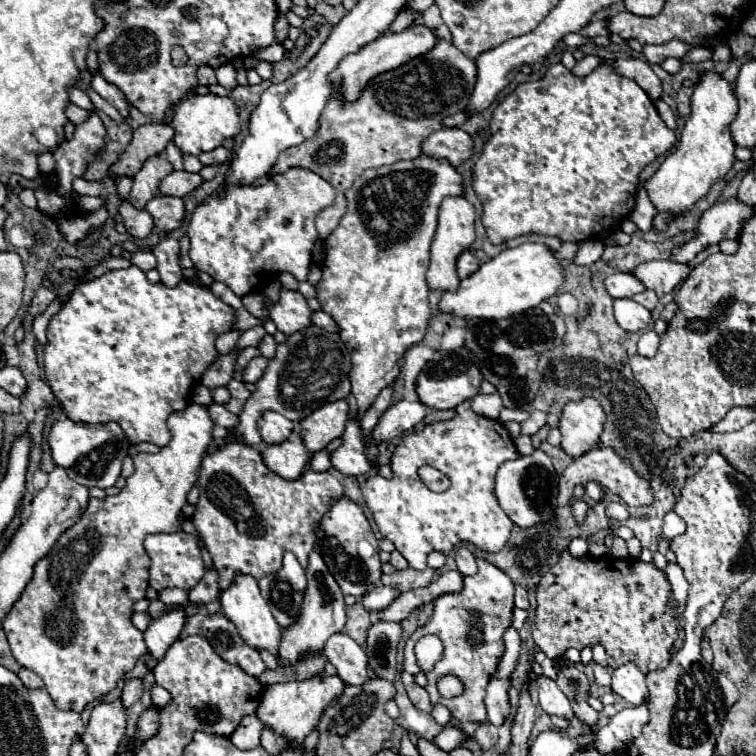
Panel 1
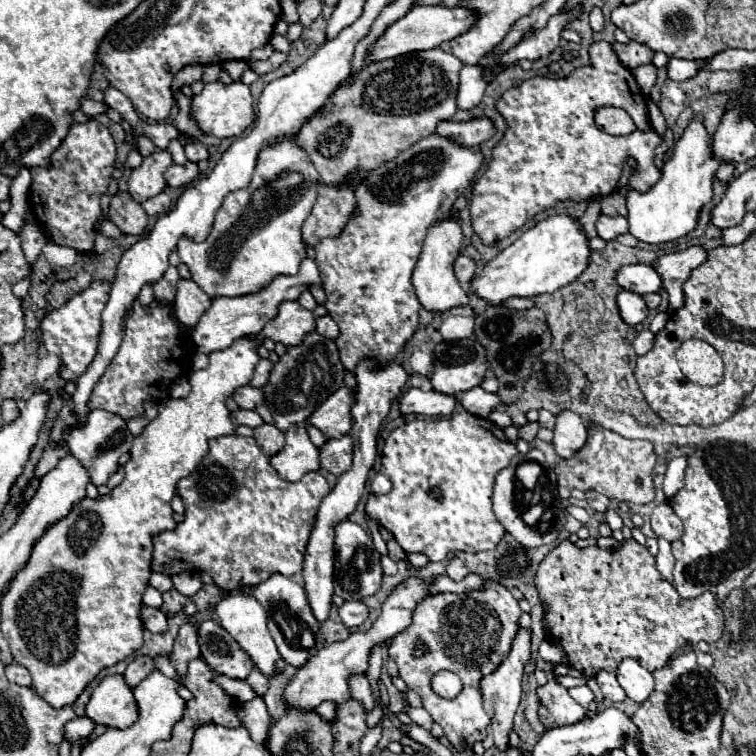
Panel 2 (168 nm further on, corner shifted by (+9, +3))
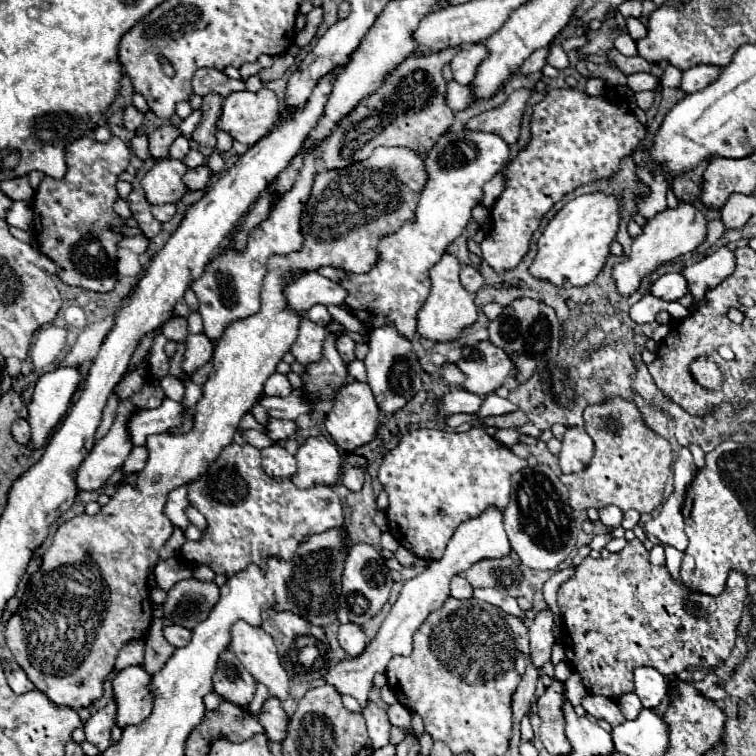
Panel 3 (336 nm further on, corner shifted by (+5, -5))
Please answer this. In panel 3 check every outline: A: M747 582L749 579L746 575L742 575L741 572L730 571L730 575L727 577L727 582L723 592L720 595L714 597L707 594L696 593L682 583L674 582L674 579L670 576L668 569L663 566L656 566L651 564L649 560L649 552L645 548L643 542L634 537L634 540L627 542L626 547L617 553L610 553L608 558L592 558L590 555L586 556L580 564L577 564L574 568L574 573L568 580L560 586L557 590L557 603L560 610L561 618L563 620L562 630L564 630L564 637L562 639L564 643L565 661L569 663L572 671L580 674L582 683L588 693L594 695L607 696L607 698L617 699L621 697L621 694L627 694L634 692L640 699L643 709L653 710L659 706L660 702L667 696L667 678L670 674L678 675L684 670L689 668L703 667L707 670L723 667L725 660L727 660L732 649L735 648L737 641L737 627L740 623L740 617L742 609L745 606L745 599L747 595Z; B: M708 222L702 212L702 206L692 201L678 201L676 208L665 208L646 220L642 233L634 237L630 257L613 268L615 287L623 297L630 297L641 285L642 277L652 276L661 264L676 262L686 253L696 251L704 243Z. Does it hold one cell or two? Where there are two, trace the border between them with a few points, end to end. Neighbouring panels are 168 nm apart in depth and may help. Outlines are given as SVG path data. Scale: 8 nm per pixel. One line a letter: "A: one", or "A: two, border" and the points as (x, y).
A: two, border (665, 677), (653, 667), (638, 666), (632, 673), (633, 690)
B: one

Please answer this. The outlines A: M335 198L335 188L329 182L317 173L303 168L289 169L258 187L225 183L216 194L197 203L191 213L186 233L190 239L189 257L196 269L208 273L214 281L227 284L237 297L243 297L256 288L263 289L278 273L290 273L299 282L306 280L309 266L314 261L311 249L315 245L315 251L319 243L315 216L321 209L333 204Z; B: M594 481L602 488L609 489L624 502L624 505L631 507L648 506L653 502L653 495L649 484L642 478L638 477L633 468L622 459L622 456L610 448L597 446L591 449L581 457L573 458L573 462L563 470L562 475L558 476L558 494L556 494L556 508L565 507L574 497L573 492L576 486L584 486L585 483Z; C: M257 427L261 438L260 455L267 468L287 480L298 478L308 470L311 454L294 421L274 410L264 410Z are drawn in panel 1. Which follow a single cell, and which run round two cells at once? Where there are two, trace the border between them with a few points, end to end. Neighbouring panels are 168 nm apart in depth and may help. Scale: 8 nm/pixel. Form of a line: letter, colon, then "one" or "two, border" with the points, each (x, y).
A: one
B: one
C: two, border (296, 424), (285, 440), (273, 444), (261, 443)

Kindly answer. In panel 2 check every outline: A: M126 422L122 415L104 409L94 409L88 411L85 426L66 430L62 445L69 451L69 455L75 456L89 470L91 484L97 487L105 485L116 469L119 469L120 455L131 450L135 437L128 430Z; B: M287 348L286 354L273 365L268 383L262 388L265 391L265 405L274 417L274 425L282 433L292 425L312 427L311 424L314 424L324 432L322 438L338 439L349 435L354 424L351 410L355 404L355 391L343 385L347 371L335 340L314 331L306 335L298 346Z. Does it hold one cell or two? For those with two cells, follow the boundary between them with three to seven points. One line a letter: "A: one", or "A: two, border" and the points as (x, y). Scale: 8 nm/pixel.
A: one
B: two, border (342, 385), (307, 418), (306, 422), (308, 424)

